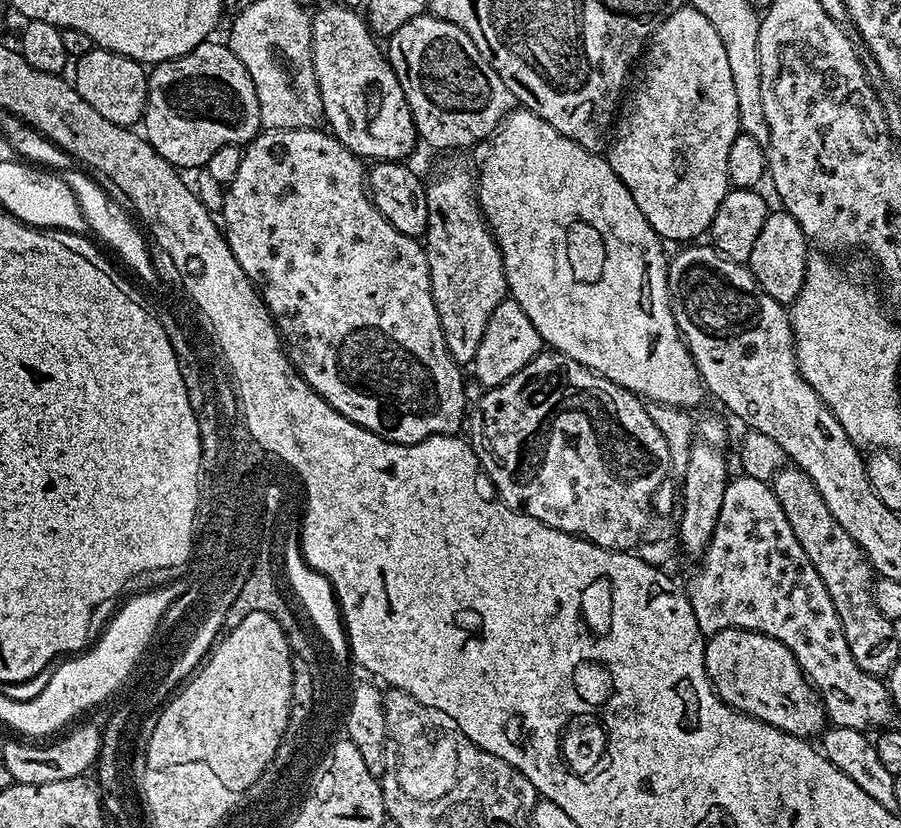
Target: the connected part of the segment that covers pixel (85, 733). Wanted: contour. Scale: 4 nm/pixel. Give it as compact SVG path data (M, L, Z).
M88 722L81 723L78 730L68 733L66 738L52 743L25 742L20 738L6 739L6 750L2 762L10 770L13 781L18 784L45 784L62 782L66 778L85 775L88 767L101 755L101 729Z

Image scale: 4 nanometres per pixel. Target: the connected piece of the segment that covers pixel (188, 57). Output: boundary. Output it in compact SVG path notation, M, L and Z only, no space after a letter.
M202 43L184 56L163 60L148 72L148 97L144 107L142 132L156 153L178 170L203 169L214 150L222 150L222 146L231 144L247 145L262 128L258 94L246 66L238 62L227 43L212 43Z

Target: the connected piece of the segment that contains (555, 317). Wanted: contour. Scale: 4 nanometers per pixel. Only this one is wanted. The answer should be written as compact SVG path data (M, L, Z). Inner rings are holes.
M513 110L504 117L500 127L492 135L481 140L475 145L476 168L474 167L474 179L480 202L480 209L484 212L484 221L488 229L492 231L492 237L496 239L496 245L500 247L504 273L511 299L522 306L526 318L534 322L541 341L549 349L569 356L574 362L586 366L599 376L604 376L610 382L614 382L619 388L626 388L635 392L637 396L654 404L669 404L675 408L692 410L695 404L700 404L706 397L704 380L700 376L698 366L694 358L689 354L688 348L680 337L678 326L674 322L674 314L668 297L668 261L669 257L663 252L662 237L653 230L650 222L638 210L638 202L626 190L622 178L614 174L614 170L608 165L607 159L600 152L591 152L578 142L558 134L550 122L546 122L538 114L527 110Z

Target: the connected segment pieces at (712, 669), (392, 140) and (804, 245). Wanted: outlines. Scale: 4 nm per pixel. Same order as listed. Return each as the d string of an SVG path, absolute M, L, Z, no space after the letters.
M745 628L713 632L704 645L704 665L712 679L711 687L735 711L746 712L792 738L816 738L823 733L826 717L820 695L782 642Z
M328 4L317 12L311 13L312 17L312 61L314 74L320 91L320 101L324 111L323 119L326 121L327 131L342 142L358 157L367 158L369 161L382 160L407 161L408 155L418 145L416 123L412 117L410 106L406 102L406 94L398 82L396 72L388 63L388 57L376 43L377 37L368 27L367 19L360 16L352 8L344 4Z
M772 210L769 211L766 222L762 222L762 230L754 241L754 250L750 250L746 267L758 286L762 286L762 290L766 290L766 294L770 294L774 302L790 306L802 290L809 255L810 242L804 237L802 226L798 226L798 222L789 212Z

